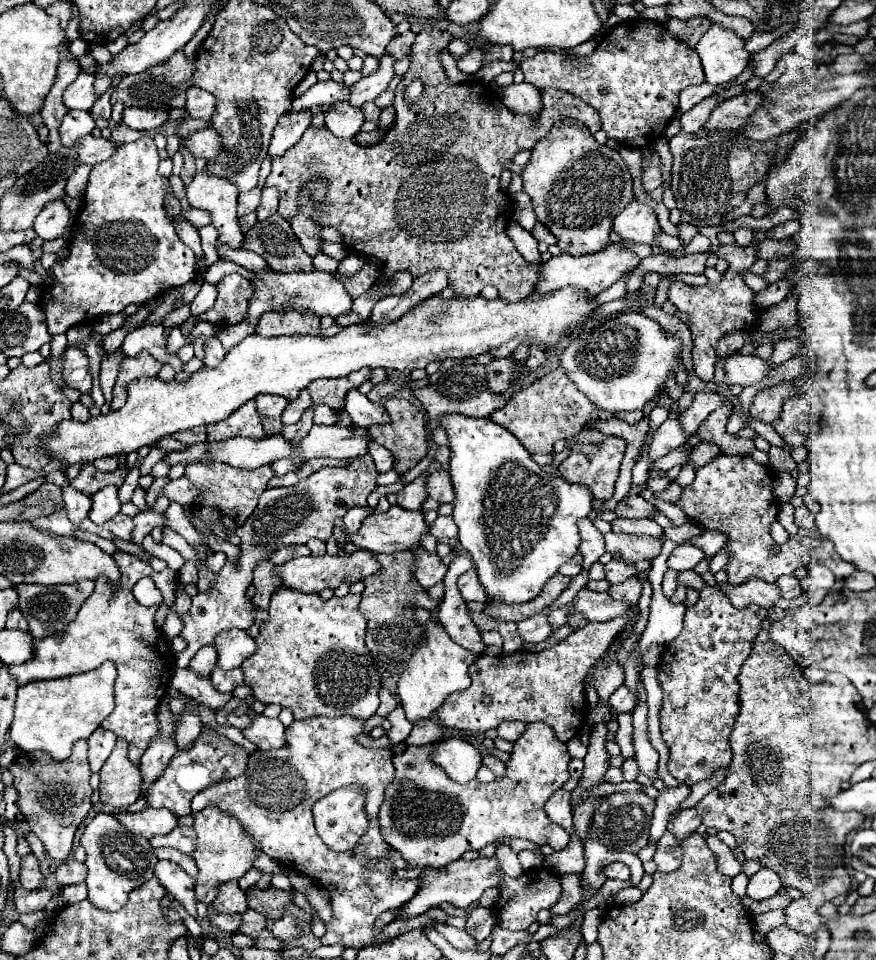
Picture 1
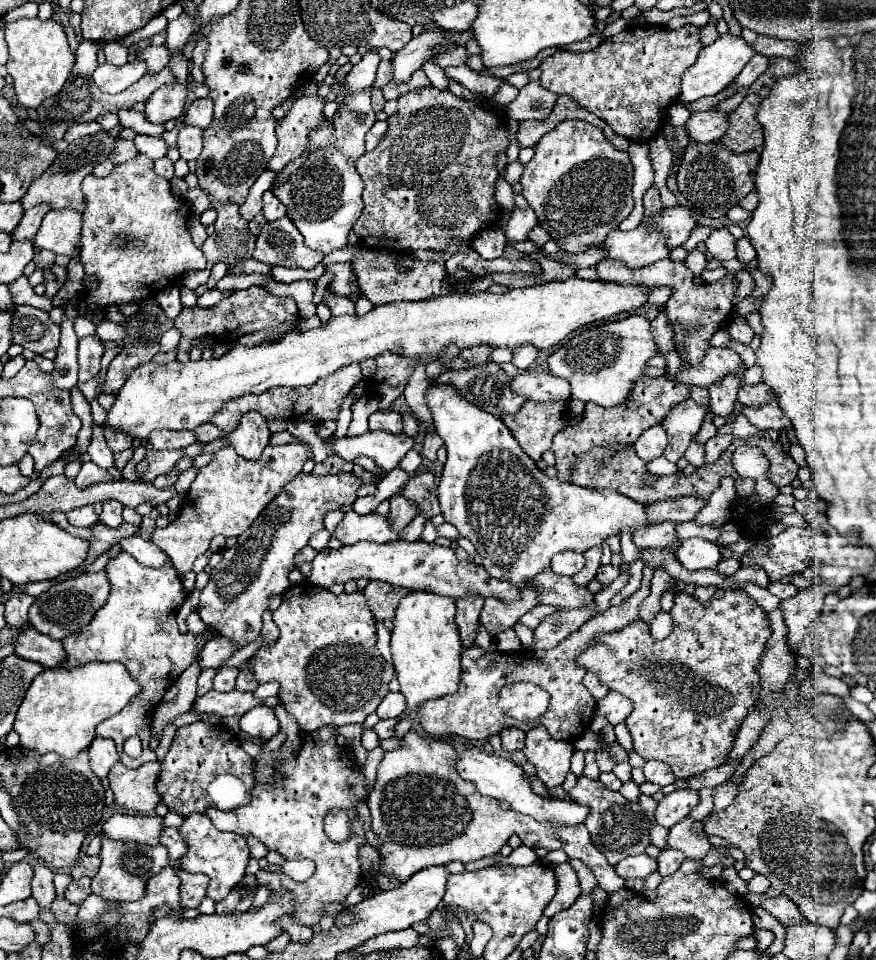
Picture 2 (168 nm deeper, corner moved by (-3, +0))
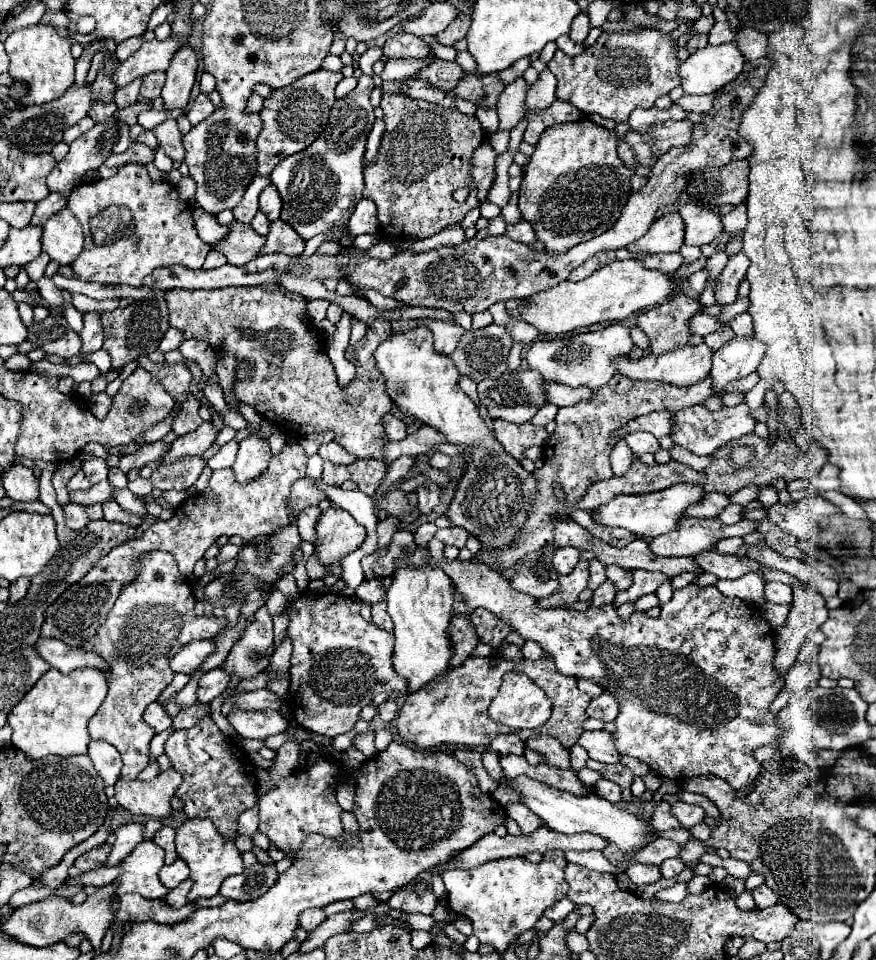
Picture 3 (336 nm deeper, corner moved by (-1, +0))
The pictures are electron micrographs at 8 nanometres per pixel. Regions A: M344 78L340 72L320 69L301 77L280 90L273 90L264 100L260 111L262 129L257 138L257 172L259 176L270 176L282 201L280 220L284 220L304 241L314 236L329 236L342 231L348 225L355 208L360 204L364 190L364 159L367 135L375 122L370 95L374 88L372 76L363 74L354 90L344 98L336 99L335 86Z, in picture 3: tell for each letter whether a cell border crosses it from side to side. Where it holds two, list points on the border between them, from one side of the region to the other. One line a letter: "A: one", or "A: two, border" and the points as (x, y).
A: two, border (336, 99), (318, 136), (307, 147), (280, 162), (270, 175)

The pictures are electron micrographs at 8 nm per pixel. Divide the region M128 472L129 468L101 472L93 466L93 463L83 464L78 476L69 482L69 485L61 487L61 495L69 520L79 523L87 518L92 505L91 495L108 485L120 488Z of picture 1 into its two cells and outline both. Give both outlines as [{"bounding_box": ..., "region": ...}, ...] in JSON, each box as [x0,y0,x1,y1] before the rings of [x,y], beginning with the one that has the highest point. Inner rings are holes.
[{"bounding_box":[69,463,129,497],"region":[[[93,463],[83,464],[80,473],[69,482],[69,486],[73,486],[82,494],[87,494],[87,496],[91,497],[95,492],[102,490],[108,485],[120,488],[128,472],[129,468],[118,468],[110,472],[101,472],[93,466]]]},{"bounding_box":[61,485,92,523],"region":[[[69,485],[61,487],[61,495],[71,522],[79,523],[84,518],[87,518],[92,505],[91,497],[82,494],[77,488]]]}]

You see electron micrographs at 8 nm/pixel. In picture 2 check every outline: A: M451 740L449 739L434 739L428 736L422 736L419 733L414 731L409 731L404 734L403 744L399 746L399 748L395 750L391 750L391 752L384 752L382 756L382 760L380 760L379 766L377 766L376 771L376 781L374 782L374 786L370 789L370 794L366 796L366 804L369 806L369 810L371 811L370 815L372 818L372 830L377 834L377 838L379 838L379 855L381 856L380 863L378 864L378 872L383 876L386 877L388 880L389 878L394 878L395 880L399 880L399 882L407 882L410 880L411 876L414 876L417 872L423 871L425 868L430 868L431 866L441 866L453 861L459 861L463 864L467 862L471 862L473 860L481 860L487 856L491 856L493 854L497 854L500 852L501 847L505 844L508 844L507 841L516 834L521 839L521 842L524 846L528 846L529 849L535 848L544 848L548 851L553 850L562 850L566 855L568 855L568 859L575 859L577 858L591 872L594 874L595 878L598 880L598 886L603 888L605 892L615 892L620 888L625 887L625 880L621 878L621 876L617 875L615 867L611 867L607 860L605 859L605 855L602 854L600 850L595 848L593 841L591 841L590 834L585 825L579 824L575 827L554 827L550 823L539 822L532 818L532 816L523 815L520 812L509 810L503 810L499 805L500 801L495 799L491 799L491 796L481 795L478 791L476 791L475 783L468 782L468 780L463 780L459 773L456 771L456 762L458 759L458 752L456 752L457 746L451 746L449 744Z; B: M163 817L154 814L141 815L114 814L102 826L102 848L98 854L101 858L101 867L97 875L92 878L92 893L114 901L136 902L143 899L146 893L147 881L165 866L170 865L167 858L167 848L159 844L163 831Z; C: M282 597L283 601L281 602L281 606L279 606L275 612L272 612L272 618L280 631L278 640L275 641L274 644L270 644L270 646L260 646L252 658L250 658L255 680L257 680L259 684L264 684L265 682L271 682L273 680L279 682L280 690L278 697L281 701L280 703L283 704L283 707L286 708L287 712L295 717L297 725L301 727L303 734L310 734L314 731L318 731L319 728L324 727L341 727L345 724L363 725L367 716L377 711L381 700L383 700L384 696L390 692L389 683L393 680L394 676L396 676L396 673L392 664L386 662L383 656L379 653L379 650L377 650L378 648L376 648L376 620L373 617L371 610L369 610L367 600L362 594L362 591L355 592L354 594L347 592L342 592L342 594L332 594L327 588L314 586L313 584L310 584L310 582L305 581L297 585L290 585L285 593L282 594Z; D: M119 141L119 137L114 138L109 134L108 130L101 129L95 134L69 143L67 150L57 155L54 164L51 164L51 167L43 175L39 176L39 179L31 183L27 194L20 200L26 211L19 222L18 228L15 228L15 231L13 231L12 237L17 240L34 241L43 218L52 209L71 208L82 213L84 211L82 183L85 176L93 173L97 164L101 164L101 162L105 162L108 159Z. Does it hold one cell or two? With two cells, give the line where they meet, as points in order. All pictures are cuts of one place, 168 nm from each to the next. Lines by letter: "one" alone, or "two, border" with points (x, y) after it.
A: one
B: two, border (102, 833), (105, 833), (112, 839), (126, 842), (144, 843), (147, 845), (158, 844)
C: one
D: two, border (52, 208), (47, 203), (37, 203), (26, 211)

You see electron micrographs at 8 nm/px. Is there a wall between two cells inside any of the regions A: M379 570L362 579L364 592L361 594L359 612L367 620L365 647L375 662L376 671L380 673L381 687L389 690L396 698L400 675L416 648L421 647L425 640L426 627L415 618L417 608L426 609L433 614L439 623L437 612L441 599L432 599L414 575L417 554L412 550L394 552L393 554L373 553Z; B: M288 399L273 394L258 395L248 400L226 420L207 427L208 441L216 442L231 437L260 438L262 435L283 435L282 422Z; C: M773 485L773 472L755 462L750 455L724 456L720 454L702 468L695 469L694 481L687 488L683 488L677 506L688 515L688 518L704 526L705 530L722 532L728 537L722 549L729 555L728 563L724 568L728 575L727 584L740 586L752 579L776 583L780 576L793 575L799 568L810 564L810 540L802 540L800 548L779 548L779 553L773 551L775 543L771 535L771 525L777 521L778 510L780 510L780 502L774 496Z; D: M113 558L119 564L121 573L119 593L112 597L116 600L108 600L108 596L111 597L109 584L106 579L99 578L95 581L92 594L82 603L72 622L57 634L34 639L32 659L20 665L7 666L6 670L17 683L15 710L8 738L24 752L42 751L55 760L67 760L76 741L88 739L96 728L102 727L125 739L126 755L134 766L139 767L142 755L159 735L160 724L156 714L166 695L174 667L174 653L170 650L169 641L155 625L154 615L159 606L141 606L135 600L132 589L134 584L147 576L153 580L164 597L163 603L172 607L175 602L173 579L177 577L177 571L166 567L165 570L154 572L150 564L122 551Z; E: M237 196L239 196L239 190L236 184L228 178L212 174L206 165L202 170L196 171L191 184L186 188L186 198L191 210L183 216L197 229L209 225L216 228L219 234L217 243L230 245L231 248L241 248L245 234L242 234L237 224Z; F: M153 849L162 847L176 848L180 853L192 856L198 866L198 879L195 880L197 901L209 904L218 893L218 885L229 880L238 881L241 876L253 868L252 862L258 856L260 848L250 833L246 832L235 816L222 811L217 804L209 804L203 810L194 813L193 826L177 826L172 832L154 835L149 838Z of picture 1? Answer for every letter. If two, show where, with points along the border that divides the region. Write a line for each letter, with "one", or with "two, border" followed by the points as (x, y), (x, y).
A: one
B: two, border (255, 399), (257, 413), (264, 434)
C: one
D: two, border (17, 687), (29, 681), (88, 671), (109, 660), (116, 671), (114, 707), (101, 726)
E: two, border (191, 208), (204, 209), (211, 217), (211, 224)
F: two, border (193, 826), (196, 842), (192, 856)

